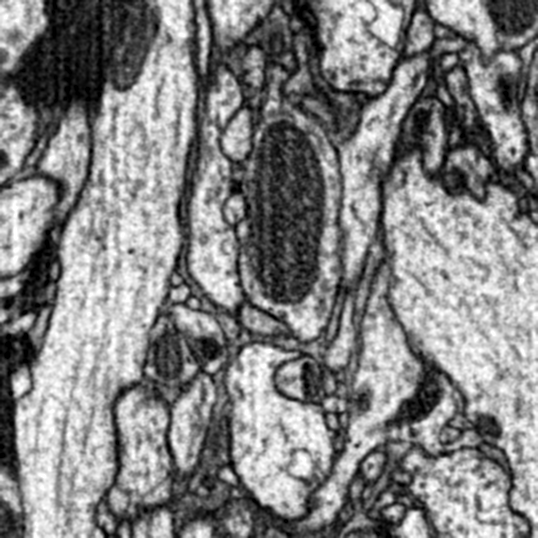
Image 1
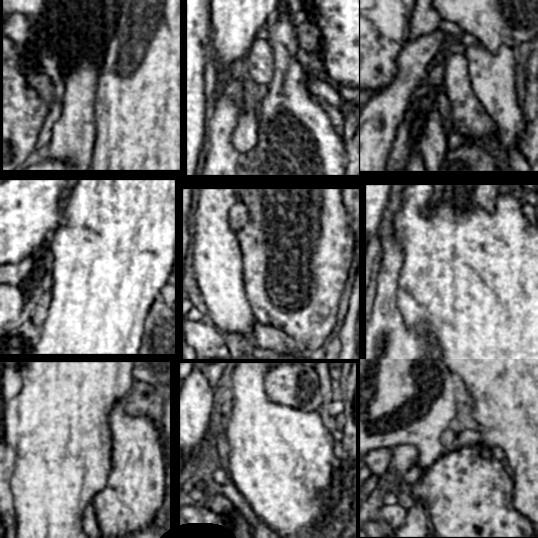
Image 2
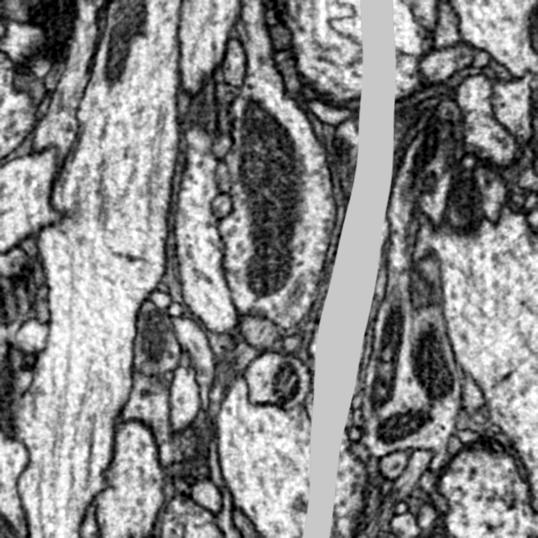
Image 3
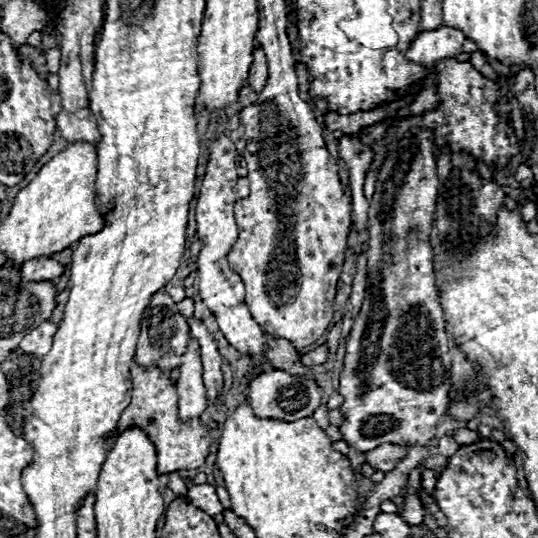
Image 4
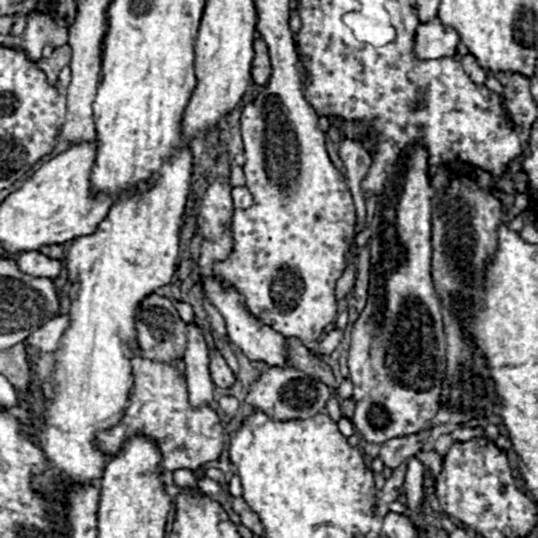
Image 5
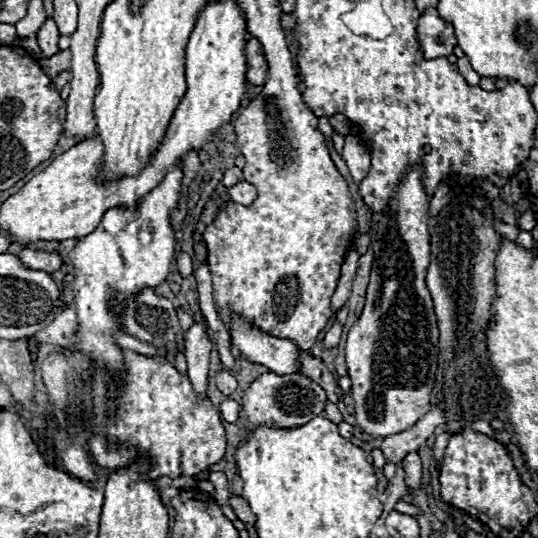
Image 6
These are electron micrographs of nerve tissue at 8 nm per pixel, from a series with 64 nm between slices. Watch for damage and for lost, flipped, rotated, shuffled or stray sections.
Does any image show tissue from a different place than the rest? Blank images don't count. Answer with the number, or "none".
none

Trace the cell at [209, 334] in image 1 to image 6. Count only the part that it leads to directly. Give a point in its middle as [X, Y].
[226, 384]

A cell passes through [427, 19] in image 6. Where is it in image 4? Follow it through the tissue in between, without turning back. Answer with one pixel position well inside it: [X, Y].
[443, 42]

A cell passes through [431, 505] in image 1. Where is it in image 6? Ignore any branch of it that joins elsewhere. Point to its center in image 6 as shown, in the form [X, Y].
[478, 476]

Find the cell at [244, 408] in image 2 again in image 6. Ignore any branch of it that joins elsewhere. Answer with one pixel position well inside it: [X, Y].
[315, 498]

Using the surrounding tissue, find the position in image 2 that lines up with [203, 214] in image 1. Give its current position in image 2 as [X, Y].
[206, 223]

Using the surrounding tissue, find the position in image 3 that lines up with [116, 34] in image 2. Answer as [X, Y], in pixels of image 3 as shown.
[104, 46]

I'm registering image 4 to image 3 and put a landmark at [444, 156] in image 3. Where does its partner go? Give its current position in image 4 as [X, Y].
[432, 148]

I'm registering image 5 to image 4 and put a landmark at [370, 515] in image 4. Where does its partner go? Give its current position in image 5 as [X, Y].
[378, 512]

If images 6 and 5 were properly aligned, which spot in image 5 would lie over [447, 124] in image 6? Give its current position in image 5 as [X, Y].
[448, 122]

